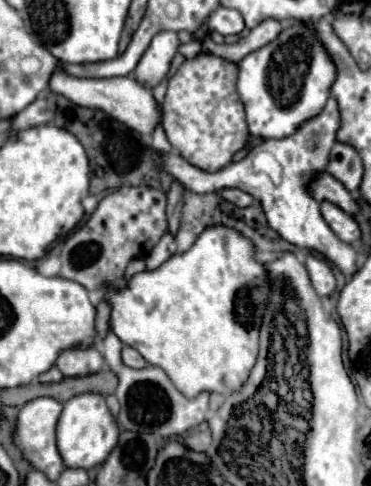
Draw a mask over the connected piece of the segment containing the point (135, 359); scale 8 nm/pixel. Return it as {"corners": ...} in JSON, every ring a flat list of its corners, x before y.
{"corners":[[128,345,122,349,122,363,128,365,128,367,134,367,134,369,142,369,142,367,148,365,146,359,136,349,132,349]]}

